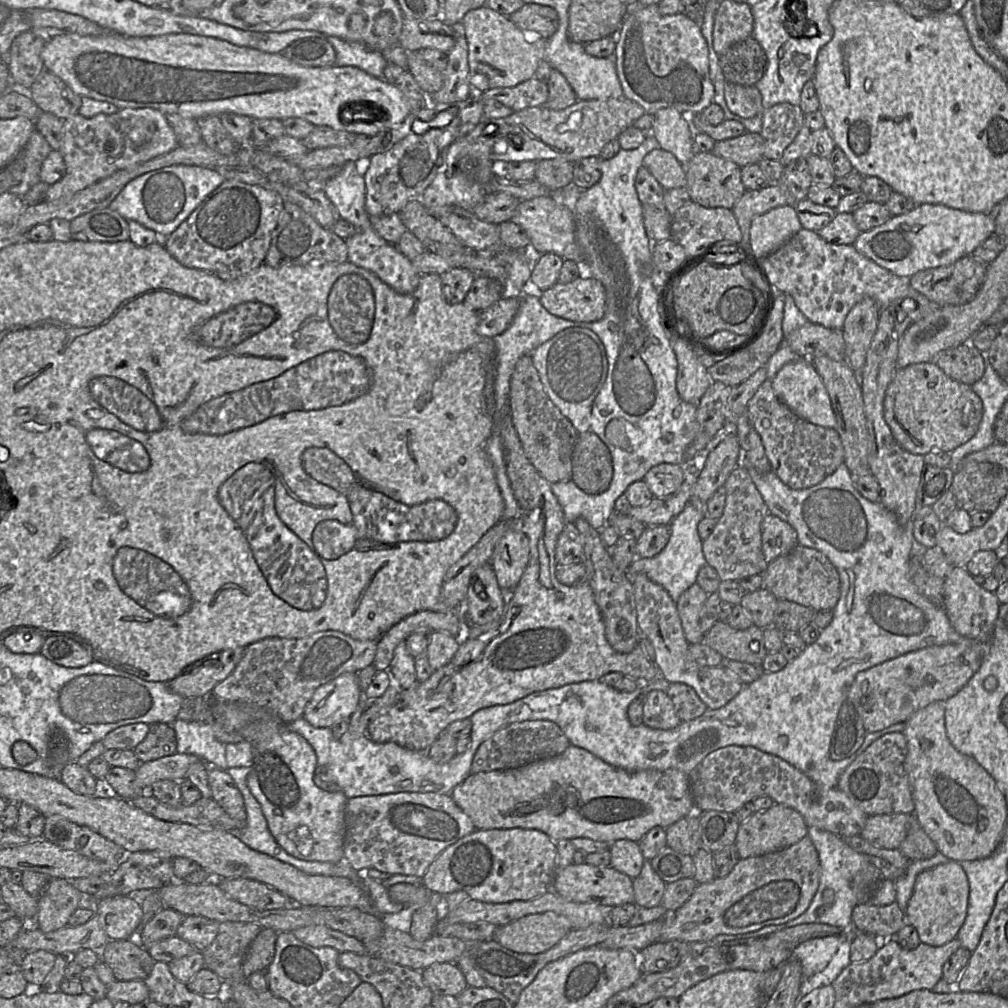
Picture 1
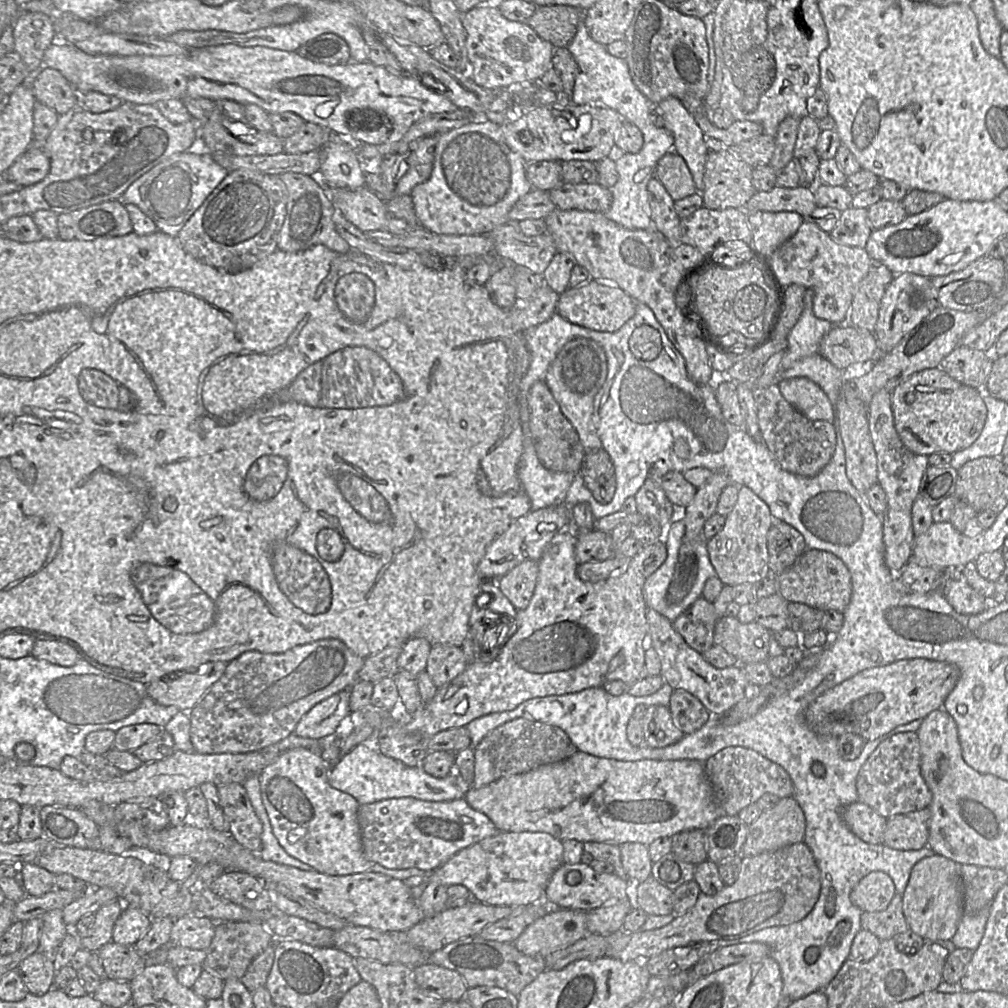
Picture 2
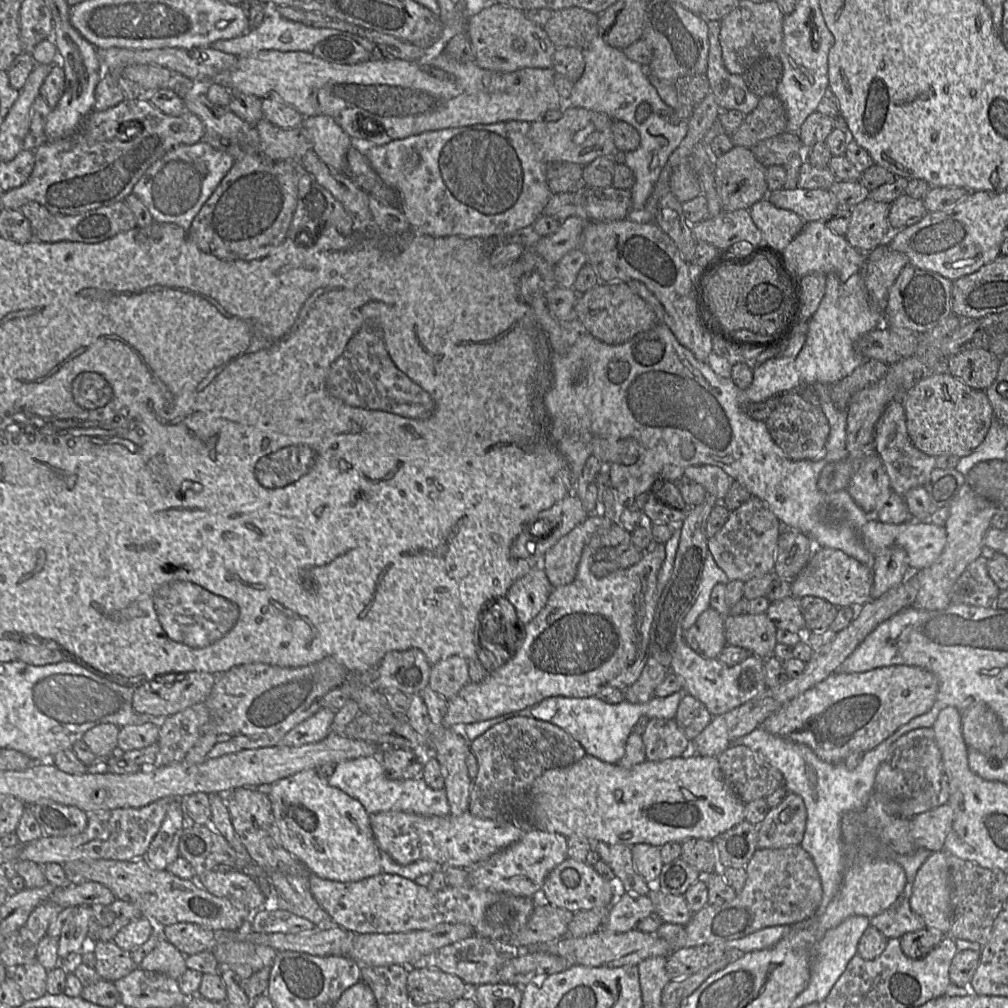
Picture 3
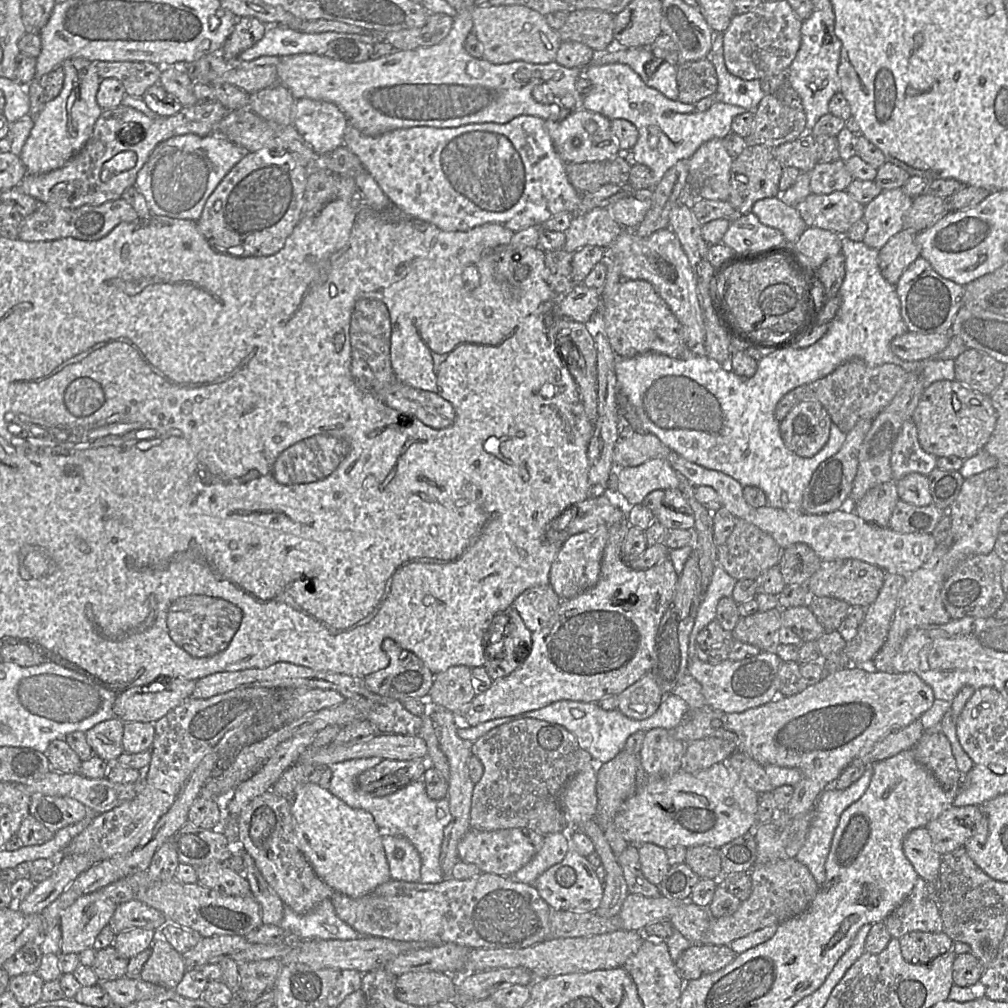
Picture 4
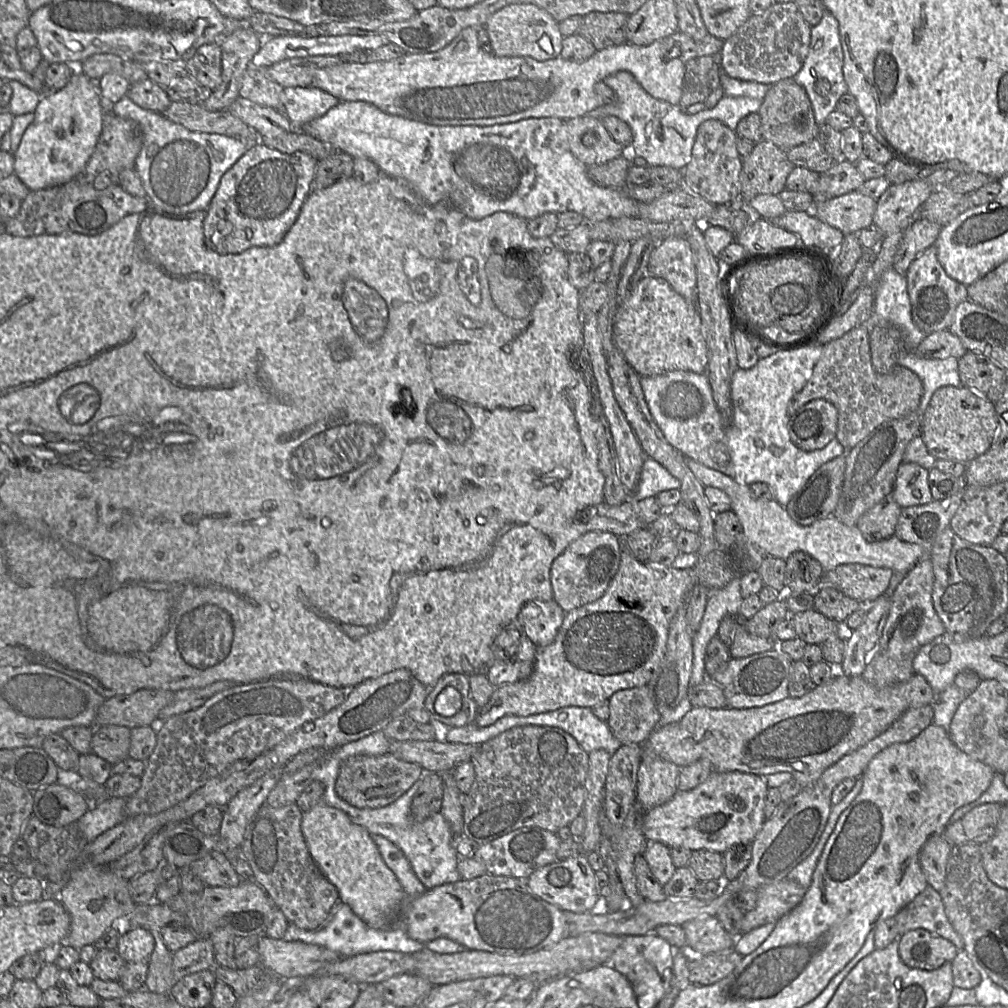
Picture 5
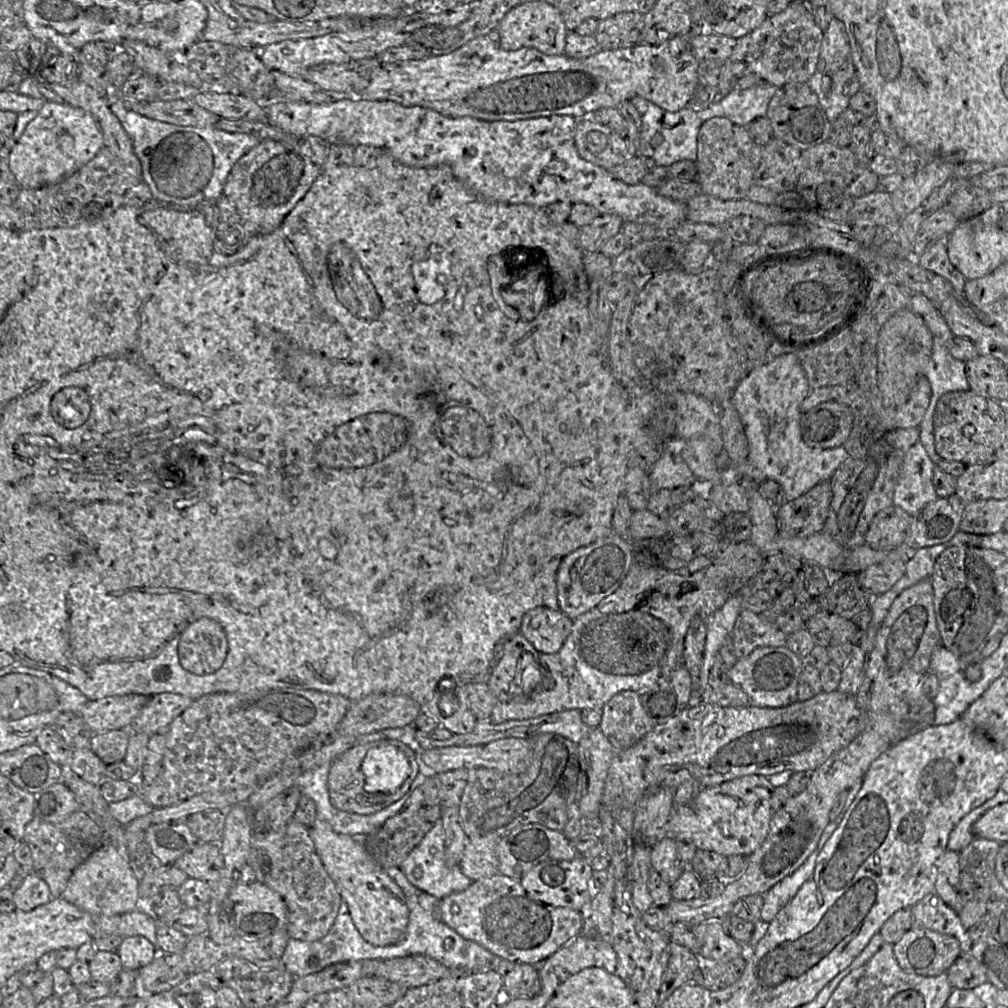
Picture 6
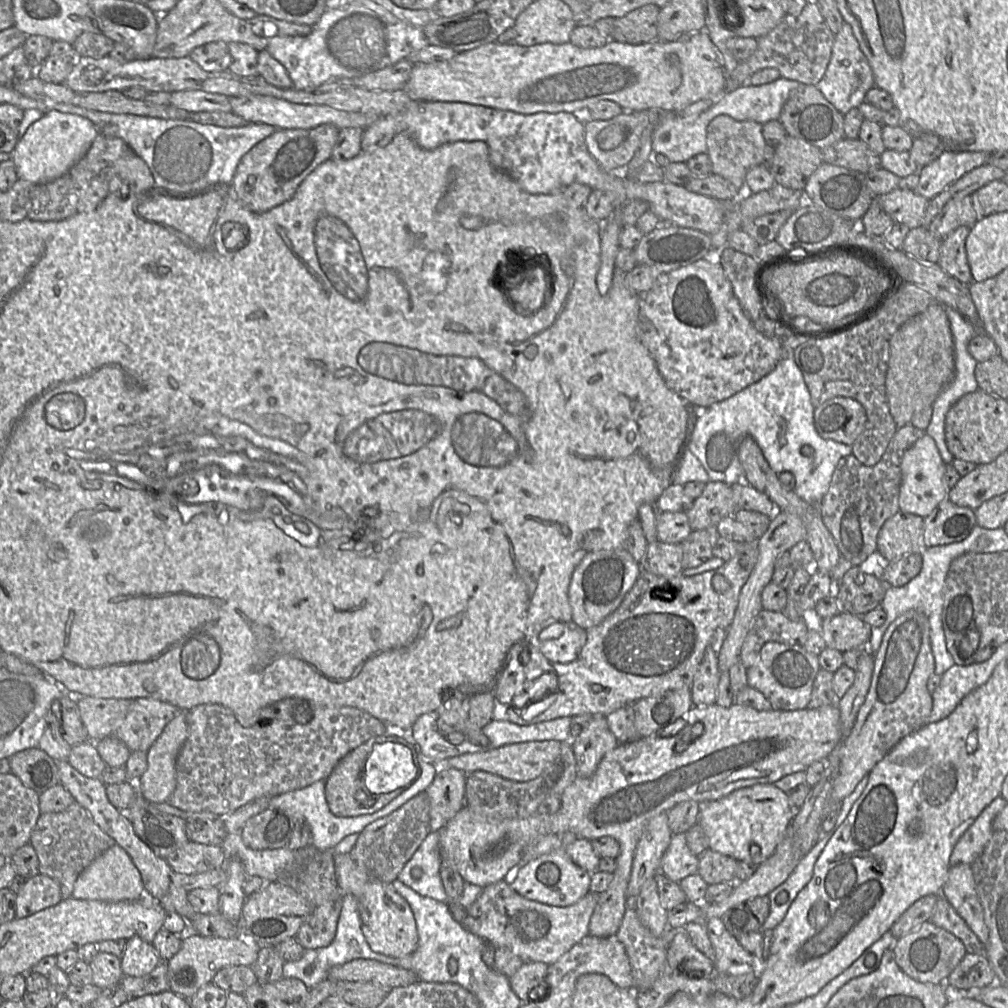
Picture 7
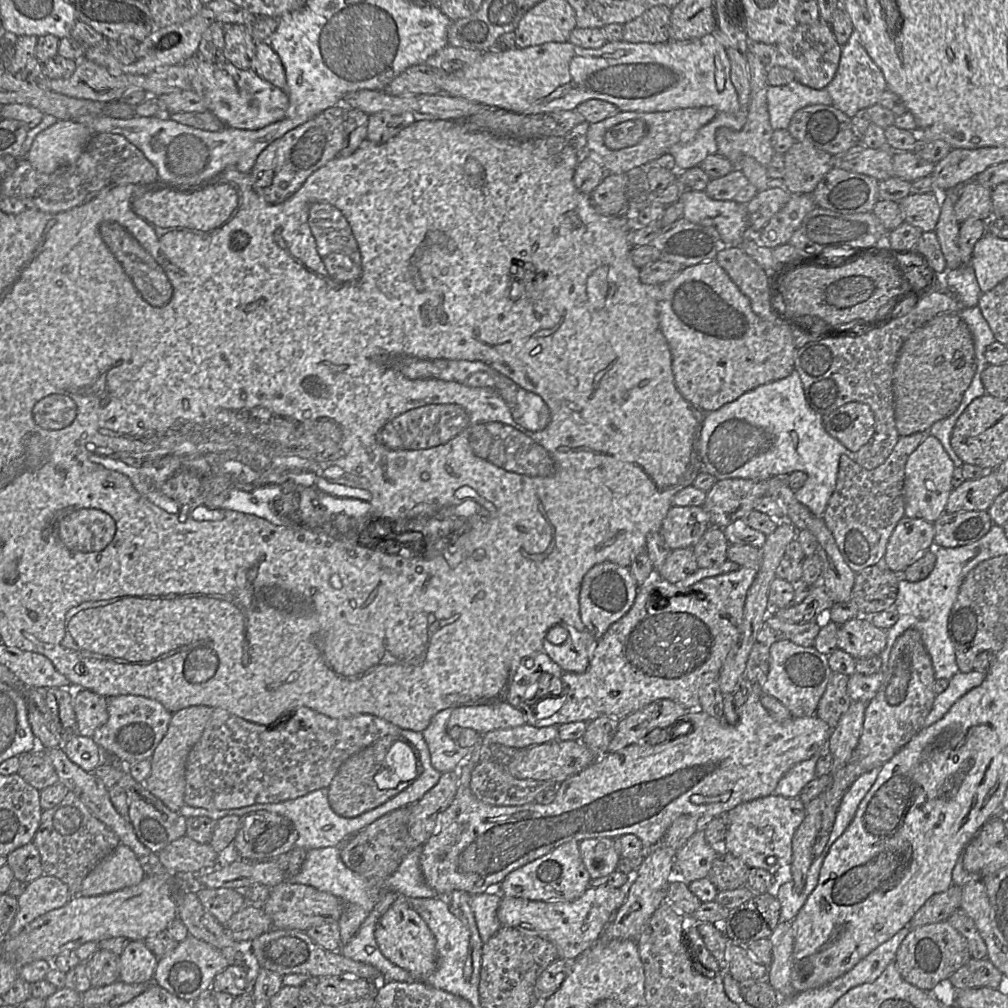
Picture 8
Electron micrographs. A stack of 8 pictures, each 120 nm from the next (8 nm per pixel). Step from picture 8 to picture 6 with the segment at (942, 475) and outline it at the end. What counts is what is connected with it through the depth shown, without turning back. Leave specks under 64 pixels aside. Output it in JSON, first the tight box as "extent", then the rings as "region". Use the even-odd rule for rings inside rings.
{"extent":[893,441,939,515],"region":[[[918,441],[904,456],[895,485],[893,504],[909,515],[917,515],[925,506],[939,497],[932,477],[936,465]]]}

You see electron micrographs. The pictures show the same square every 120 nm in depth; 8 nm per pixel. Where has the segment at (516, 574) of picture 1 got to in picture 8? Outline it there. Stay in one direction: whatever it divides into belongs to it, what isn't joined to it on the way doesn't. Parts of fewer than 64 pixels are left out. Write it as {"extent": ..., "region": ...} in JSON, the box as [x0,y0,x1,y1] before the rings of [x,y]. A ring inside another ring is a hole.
{"extent":[543,630,596,674],"region":[[[567,630],[559,643],[545,640],[543,650],[564,672],[580,674],[588,669],[596,642],[587,630]]]}

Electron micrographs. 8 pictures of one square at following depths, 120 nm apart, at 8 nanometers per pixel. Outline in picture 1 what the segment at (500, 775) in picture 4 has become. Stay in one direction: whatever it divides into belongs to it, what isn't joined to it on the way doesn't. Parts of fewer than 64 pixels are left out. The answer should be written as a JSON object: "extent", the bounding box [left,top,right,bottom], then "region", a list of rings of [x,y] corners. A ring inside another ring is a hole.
{"extent":[471,720,570,773],"region":[[[529,720],[510,724],[482,742],[474,754],[471,773],[515,769],[563,753],[570,741],[560,727],[549,720]]]}

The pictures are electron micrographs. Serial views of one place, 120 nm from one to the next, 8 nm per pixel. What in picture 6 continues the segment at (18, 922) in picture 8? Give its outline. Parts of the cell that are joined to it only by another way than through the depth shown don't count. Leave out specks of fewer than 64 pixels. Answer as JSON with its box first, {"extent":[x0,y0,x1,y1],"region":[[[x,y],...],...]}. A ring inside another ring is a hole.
{"extent":[13,872,52,912],"region":[[[34,872],[25,873],[22,885],[13,891],[17,909],[28,912],[52,899],[48,884]]]}

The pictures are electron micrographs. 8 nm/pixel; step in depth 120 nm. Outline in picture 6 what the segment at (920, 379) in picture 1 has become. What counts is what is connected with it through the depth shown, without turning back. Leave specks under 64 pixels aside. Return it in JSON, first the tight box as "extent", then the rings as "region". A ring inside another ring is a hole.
{"extent":[933,390,1006,466],"region":[[[971,390],[943,394],[937,401],[933,415],[936,453],[948,461],[966,466],[988,462],[1003,441],[1006,411],[997,401],[978,395]]]}

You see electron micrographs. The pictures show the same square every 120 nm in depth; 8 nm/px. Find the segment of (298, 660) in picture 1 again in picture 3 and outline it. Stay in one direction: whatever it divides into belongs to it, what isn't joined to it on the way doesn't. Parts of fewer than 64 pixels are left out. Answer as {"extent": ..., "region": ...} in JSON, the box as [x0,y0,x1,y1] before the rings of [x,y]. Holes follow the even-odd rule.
{"extent":[183,657,351,764],"region":[[[332,657],[297,668],[264,663],[232,667],[217,676],[205,699],[209,719],[183,761],[201,764],[228,753],[278,745],[286,733],[322,708],[322,699],[329,691],[350,677],[351,673]]]}

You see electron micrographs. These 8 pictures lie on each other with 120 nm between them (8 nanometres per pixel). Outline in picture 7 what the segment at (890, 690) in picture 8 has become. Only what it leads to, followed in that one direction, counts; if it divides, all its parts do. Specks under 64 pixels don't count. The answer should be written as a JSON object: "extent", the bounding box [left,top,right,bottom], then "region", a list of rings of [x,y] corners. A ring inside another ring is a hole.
{"extent":[831,610,935,804],"region":[[[908,610],[889,625],[874,654],[868,694],[853,729],[840,746],[839,771],[831,791],[832,804],[840,804],[903,738],[927,724],[933,708],[933,697],[927,685],[933,674],[935,659],[929,620],[921,611]]]}

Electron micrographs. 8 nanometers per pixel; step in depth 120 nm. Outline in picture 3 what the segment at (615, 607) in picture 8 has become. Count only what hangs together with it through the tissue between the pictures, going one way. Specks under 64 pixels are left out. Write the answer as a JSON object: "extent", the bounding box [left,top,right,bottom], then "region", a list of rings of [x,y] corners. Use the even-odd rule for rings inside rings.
{"extent":[542,514,604,587],"region":[[[591,514],[563,536],[543,557],[542,567],[553,587],[571,583],[584,546],[602,527],[604,516]]]}

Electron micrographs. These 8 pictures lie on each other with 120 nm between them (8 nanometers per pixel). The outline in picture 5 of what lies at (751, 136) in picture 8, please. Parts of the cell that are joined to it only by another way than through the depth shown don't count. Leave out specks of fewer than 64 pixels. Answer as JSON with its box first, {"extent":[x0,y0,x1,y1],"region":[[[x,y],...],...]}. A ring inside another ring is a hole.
{"extent":[683,120,742,205],"region":[[[719,120],[702,122],[697,130],[691,160],[683,170],[683,186],[714,205],[741,199],[742,161],[736,148],[737,138],[736,132]]]}

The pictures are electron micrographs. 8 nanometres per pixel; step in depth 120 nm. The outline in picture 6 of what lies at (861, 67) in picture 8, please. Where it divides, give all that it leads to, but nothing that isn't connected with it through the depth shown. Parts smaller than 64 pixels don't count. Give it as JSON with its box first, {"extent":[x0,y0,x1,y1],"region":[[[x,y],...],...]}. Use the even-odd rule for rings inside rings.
{"extent":[806,17,860,122],"region":[[[835,17],[824,31],[816,71],[806,83],[817,95],[830,122],[837,119],[849,107],[850,98],[860,91],[844,23]]]}

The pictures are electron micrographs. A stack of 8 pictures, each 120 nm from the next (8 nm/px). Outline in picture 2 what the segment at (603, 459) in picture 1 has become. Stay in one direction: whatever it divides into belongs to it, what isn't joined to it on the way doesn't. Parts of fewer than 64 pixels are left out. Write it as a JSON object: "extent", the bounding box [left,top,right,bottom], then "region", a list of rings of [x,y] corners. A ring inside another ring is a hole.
{"extent":[579,448,616,504],"region":[[[604,448],[587,452],[579,475],[593,497],[601,504],[609,503],[616,490],[615,469]]]}

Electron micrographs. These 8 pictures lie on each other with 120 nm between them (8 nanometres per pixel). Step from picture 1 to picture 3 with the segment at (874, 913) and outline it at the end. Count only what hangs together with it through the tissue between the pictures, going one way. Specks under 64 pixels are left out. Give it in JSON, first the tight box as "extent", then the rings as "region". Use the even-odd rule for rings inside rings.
{"extent":[870,877,926,939],"region":[[[915,877],[911,882],[906,882],[906,885],[897,898],[897,900],[882,913],[870,918],[870,926],[877,928],[887,939],[900,938],[908,932],[915,932],[926,928],[925,922],[921,916],[912,911],[910,907],[910,898],[912,895],[913,883]]]}

